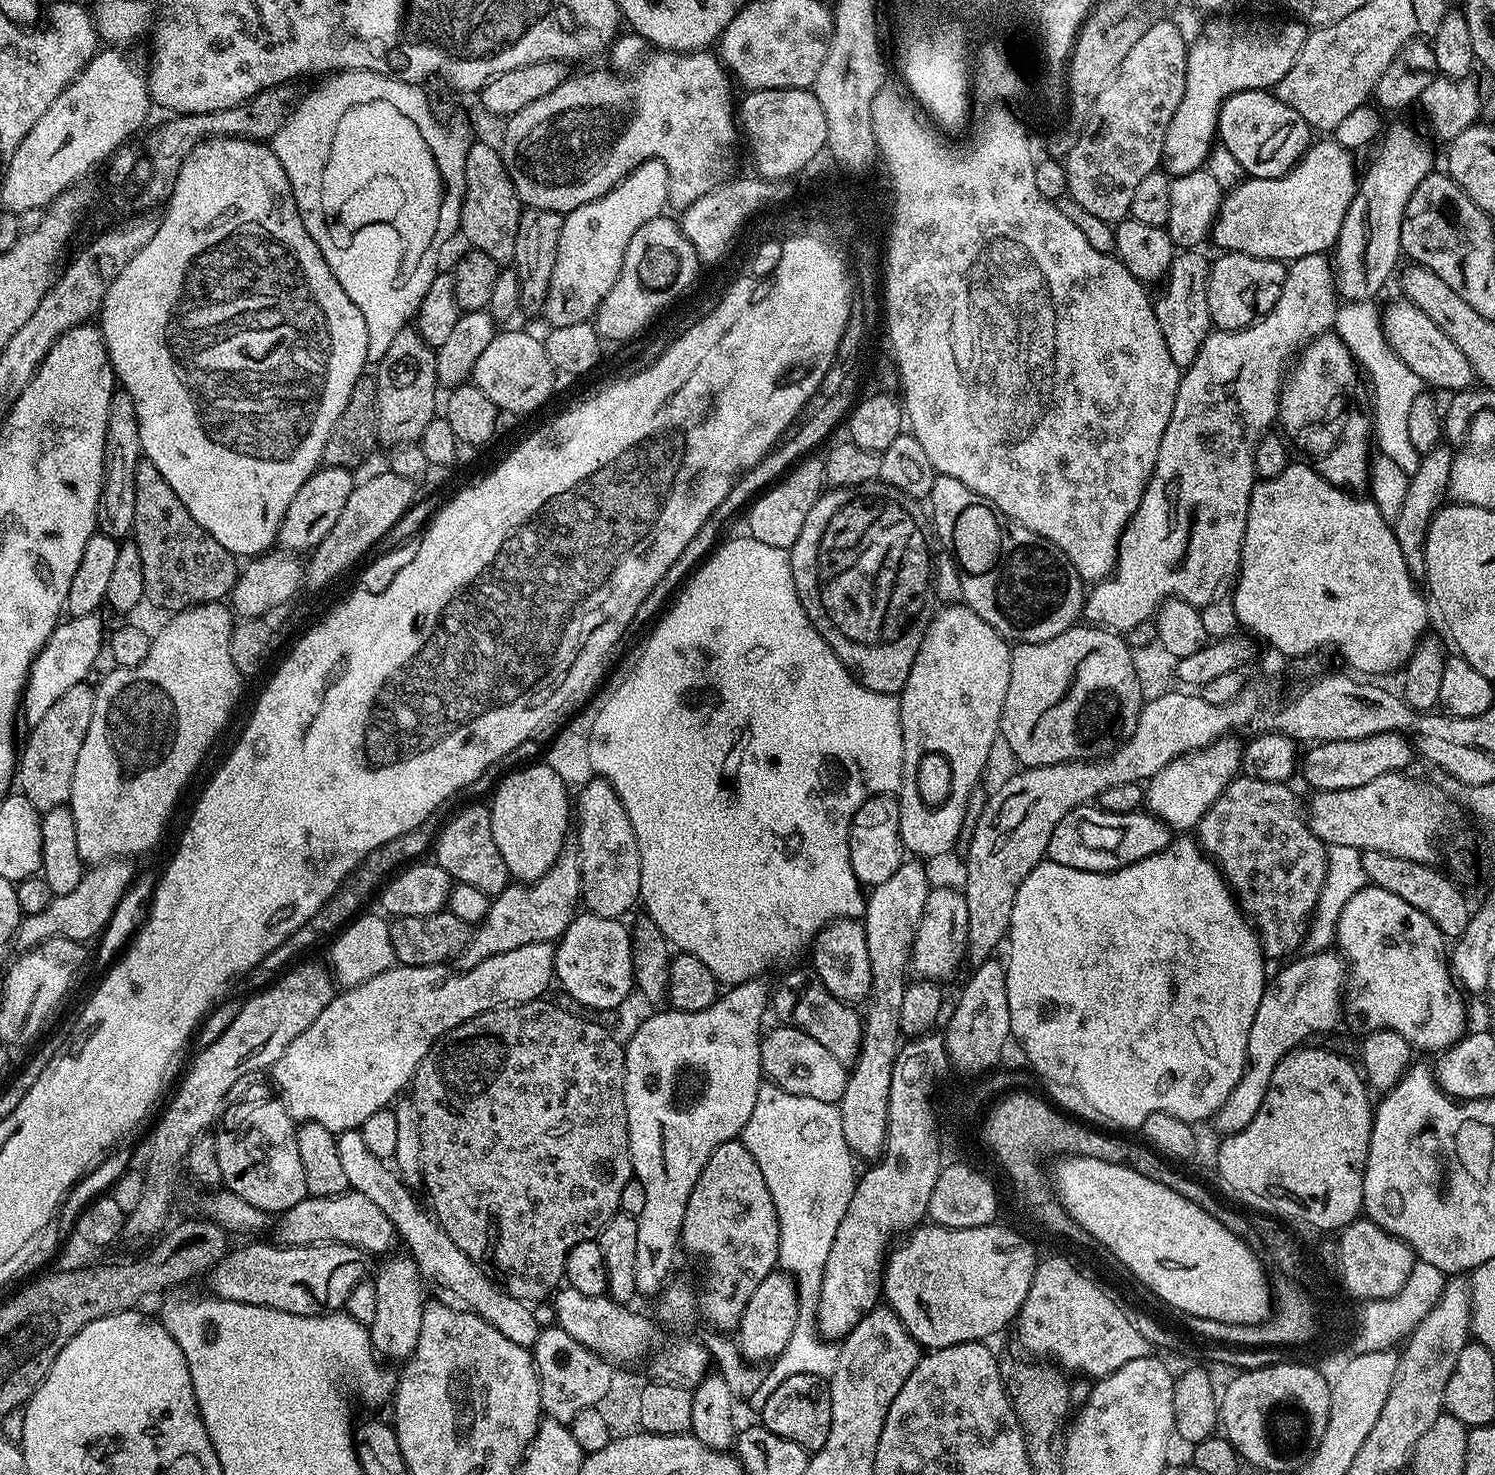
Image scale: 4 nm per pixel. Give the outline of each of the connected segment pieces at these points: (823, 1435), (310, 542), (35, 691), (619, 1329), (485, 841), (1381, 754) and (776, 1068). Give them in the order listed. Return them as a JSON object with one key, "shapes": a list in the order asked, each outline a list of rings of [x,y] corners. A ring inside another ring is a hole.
{"shapes":[[[[794,1374],[794,1378],[786,1378],[770,1398],[766,1398],[766,1406],[758,1414],[759,1423],[766,1430],[778,1434],[778,1438],[790,1438],[790,1442],[798,1442],[807,1452],[814,1453],[826,1446],[826,1438],[830,1438],[830,1406],[832,1399],[828,1393],[829,1381],[823,1376],[814,1374]]],[[[321,466],[312,473],[312,476],[304,483],[302,490],[294,494],[294,502],[290,502],[290,510],[280,523],[280,535],[278,544],[283,551],[289,554],[307,553],[317,548],[330,534],[334,522],[338,522],[338,514],[342,514],[342,506],[346,506],[346,498],[350,498],[354,487],[353,473],[347,468],[330,468]]],[[[96,612],[85,616],[73,616],[57,623],[46,646],[42,646],[38,658],[34,658],[28,683],[24,686],[22,716],[28,719],[29,725],[37,724],[42,714],[46,714],[46,710],[50,710],[50,706],[54,706],[54,702],[58,702],[58,698],[66,694],[66,690],[83,684],[89,679],[88,675],[91,674],[92,667],[100,656],[100,648],[102,652],[105,644],[104,620]]],[[[561,1286],[556,1289],[550,1303],[556,1312],[555,1323],[566,1330],[566,1334],[570,1334],[574,1342],[594,1350],[605,1360],[620,1366],[631,1365],[631,1360],[638,1359],[640,1351],[647,1346],[648,1339],[652,1336],[652,1328],[646,1317],[631,1312],[631,1307],[617,1304],[607,1295],[578,1294],[578,1290]]],[[[472,802],[469,808],[464,808],[452,821],[441,827],[434,841],[434,863],[442,866],[453,881],[466,886],[475,886],[490,898],[502,894],[510,883],[506,870],[506,862],[502,862],[502,854],[498,854],[498,845],[494,843],[494,830],[490,826],[490,811],[480,802]]],[[[1383,732],[1357,740],[1325,740],[1313,743],[1309,748],[1312,749],[1302,756],[1302,776],[1304,772],[1305,782],[1316,792],[1354,790],[1354,786],[1366,786],[1366,782],[1372,781],[1373,778],[1382,778],[1382,774],[1387,772],[1404,772],[1412,756],[1414,757],[1412,742],[1402,732]]],[[[776,1026],[772,1033],[760,1041],[760,1071],[771,1083],[790,1094],[818,1098],[818,1102],[839,1105],[846,1094],[849,1069],[826,1046],[814,1042],[810,1034],[791,1026]]]]}

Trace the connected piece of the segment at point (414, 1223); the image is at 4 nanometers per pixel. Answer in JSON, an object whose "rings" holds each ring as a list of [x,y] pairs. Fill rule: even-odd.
{"rings":[[[360,1131],[339,1133],[336,1145],[349,1189],[358,1194],[366,1194],[366,1198],[370,1198],[370,1202],[374,1202],[374,1206],[378,1206],[378,1210],[382,1210],[382,1214],[390,1218],[390,1222],[396,1228],[397,1237],[408,1243],[407,1251],[418,1266],[420,1279],[430,1289],[431,1295],[433,1292],[436,1295],[433,1297],[441,1304],[477,1312],[483,1320],[490,1322],[490,1326],[506,1334],[510,1342],[518,1342],[518,1346],[531,1349],[541,1330],[540,1324],[535,1321],[533,1309],[525,1301],[504,1291],[470,1257],[462,1254],[458,1246],[454,1246],[450,1234],[446,1234],[444,1227],[429,1209],[427,1212],[412,1197],[415,1196],[413,1191],[399,1175],[385,1161],[370,1154]]]}

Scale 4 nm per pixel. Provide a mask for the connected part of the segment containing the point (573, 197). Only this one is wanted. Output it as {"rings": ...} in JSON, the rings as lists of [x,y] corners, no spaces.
{"rings":[[[663,50],[653,51],[643,61],[640,73],[633,80],[628,80],[623,84],[612,72],[588,72],[585,76],[573,75],[564,80],[558,90],[550,90],[550,94],[545,94],[543,98],[537,98],[535,102],[530,102],[530,106],[522,106],[513,116],[507,117],[504,128],[504,144],[502,143],[502,155],[504,165],[510,174],[510,178],[516,187],[516,193],[521,205],[530,208],[541,208],[547,212],[558,212],[567,214],[578,206],[586,202],[600,200],[612,189],[617,182],[625,180],[629,172],[633,172],[639,164],[645,164],[647,160],[658,159],[666,166],[668,171],[668,199],[671,207],[677,210],[688,208],[697,200],[702,198],[702,194],[710,194],[719,184],[725,183],[733,175],[732,167],[736,164],[736,140],[738,144],[738,120],[734,115],[734,100],[732,104],[733,81],[723,64],[720,63],[719,55],[711,51],[701,50],[687,54],[673,54]]]}

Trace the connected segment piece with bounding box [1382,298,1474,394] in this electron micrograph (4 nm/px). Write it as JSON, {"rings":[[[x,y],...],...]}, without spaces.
{"rings":[[[1399,298],[1388,309],[1382,312],[1384,336],[1394,354],[1402,360],[1414,373],[1423,380],[1429,389],[1445,388],[1448,394],[1455,394],[1471,389],[1474,384],[1474,373],[1466,354],[1450,342],[1450,338],[1418,306],[1414,306],[1406,298]]]}

